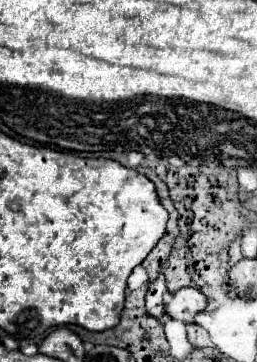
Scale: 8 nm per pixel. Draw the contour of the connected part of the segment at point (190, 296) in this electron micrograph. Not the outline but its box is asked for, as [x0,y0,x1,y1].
[166,287,208,323]

